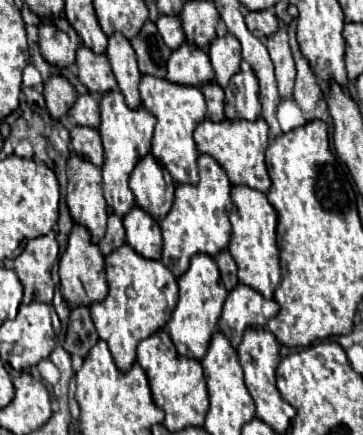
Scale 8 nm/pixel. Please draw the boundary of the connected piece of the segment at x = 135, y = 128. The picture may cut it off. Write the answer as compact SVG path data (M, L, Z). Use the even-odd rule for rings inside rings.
M109 91L99 99L99 113L101 113L99 133L101 133L103 149L105 149L105 163L103 163L105 201L113 213L123 217L135 205L135 195L129 187L129 175L135 163L151 151L155 117L149 109L145 109L145 105L139 105L137 109L127 107L119 91Z

